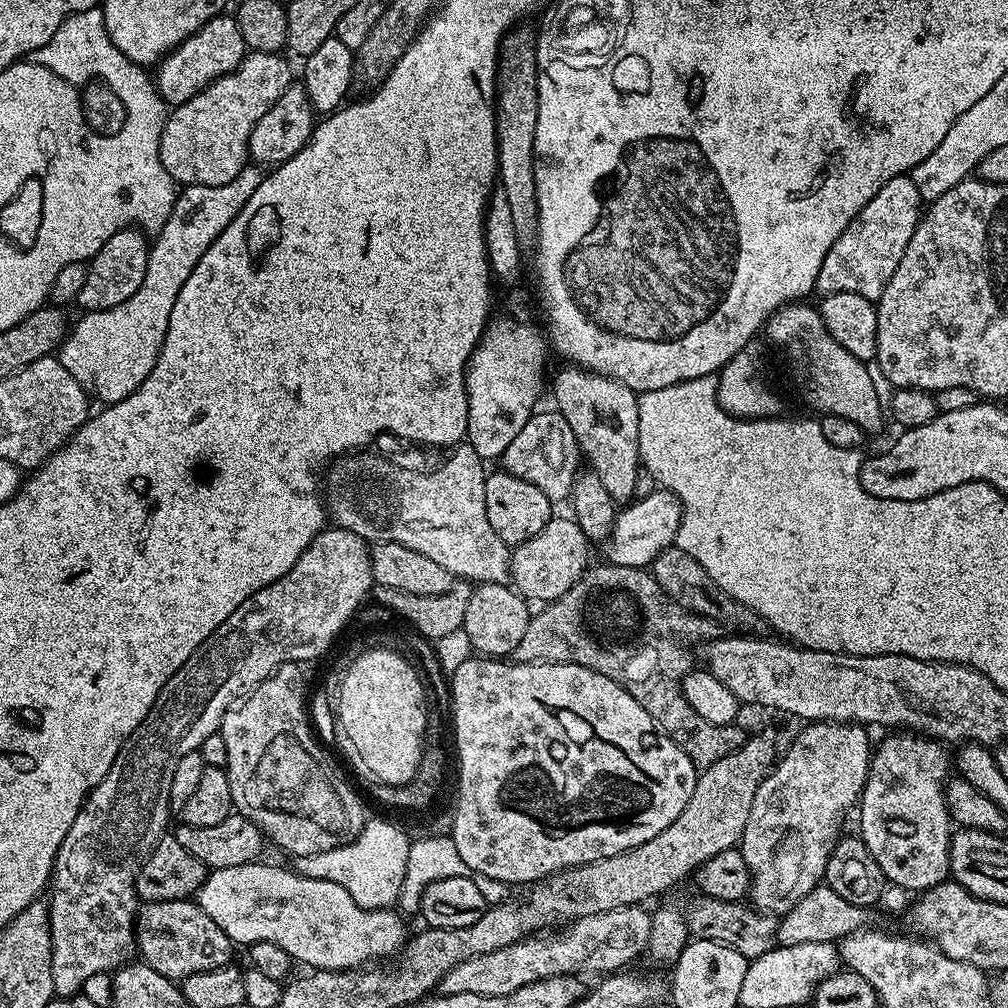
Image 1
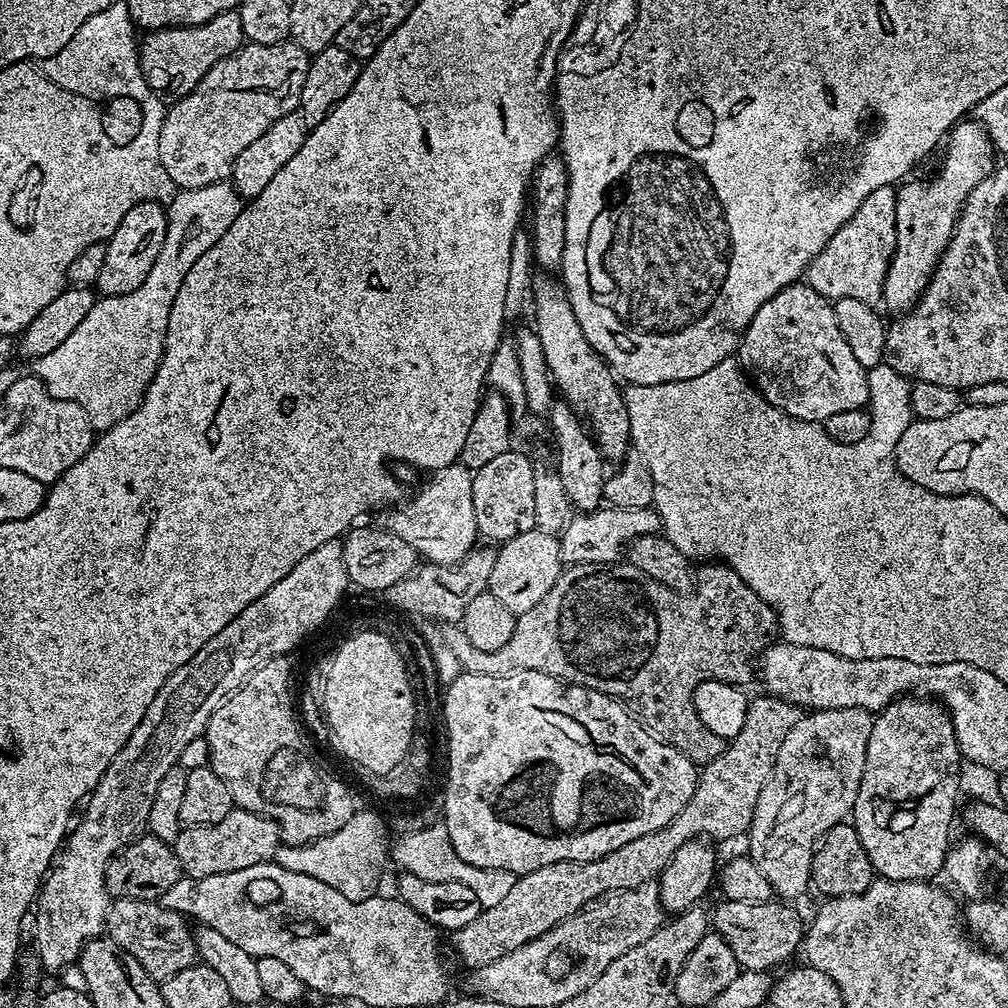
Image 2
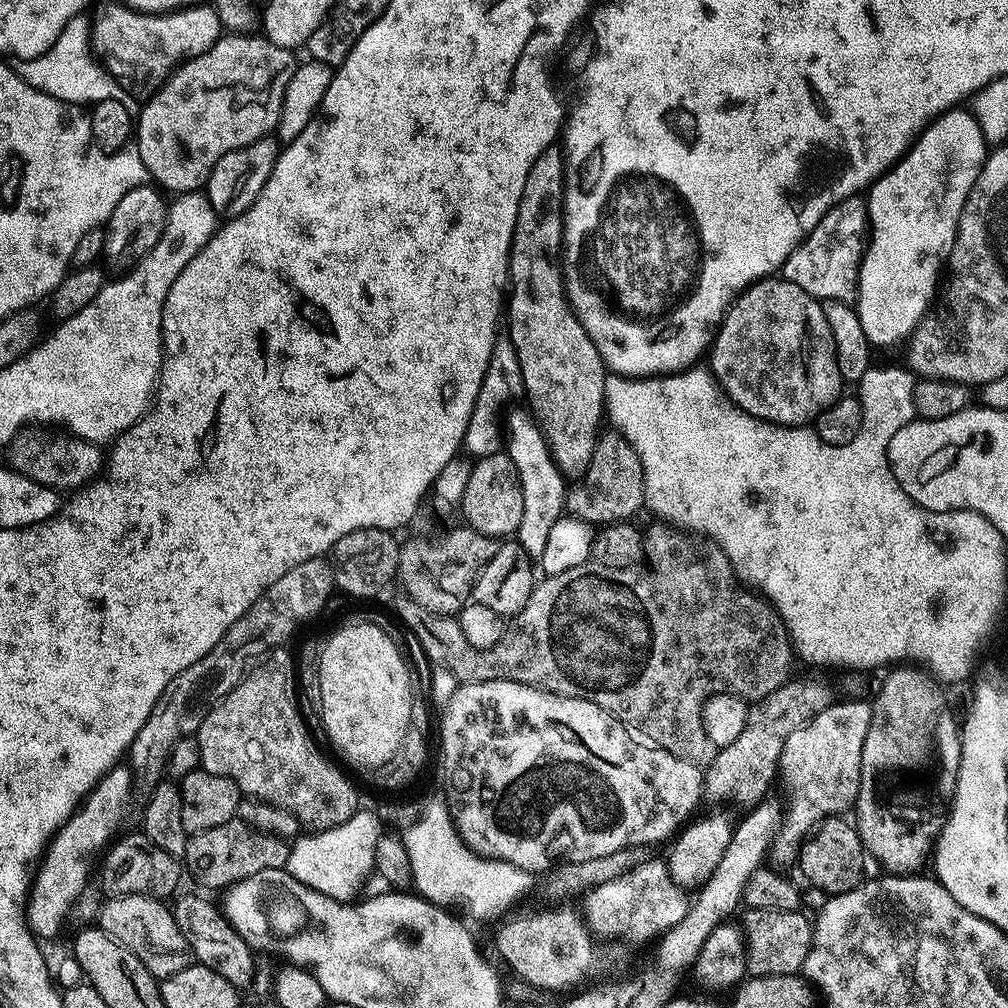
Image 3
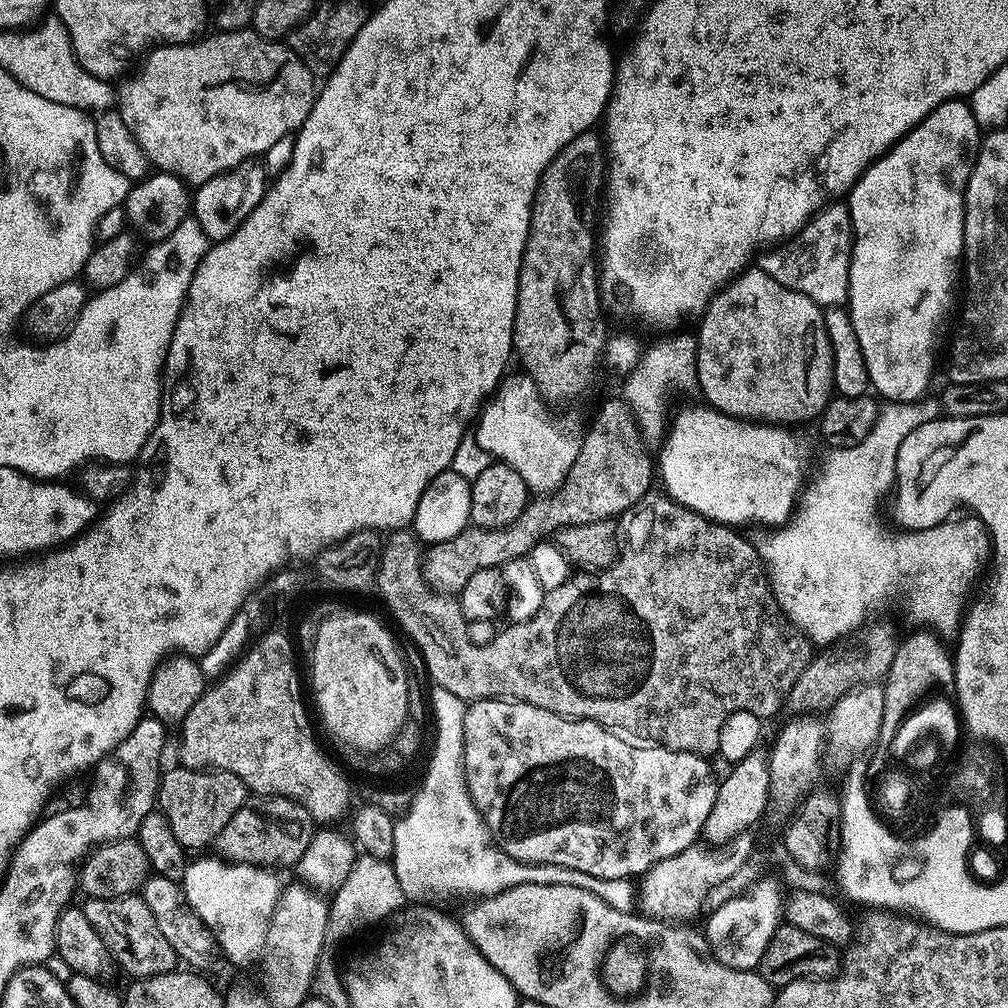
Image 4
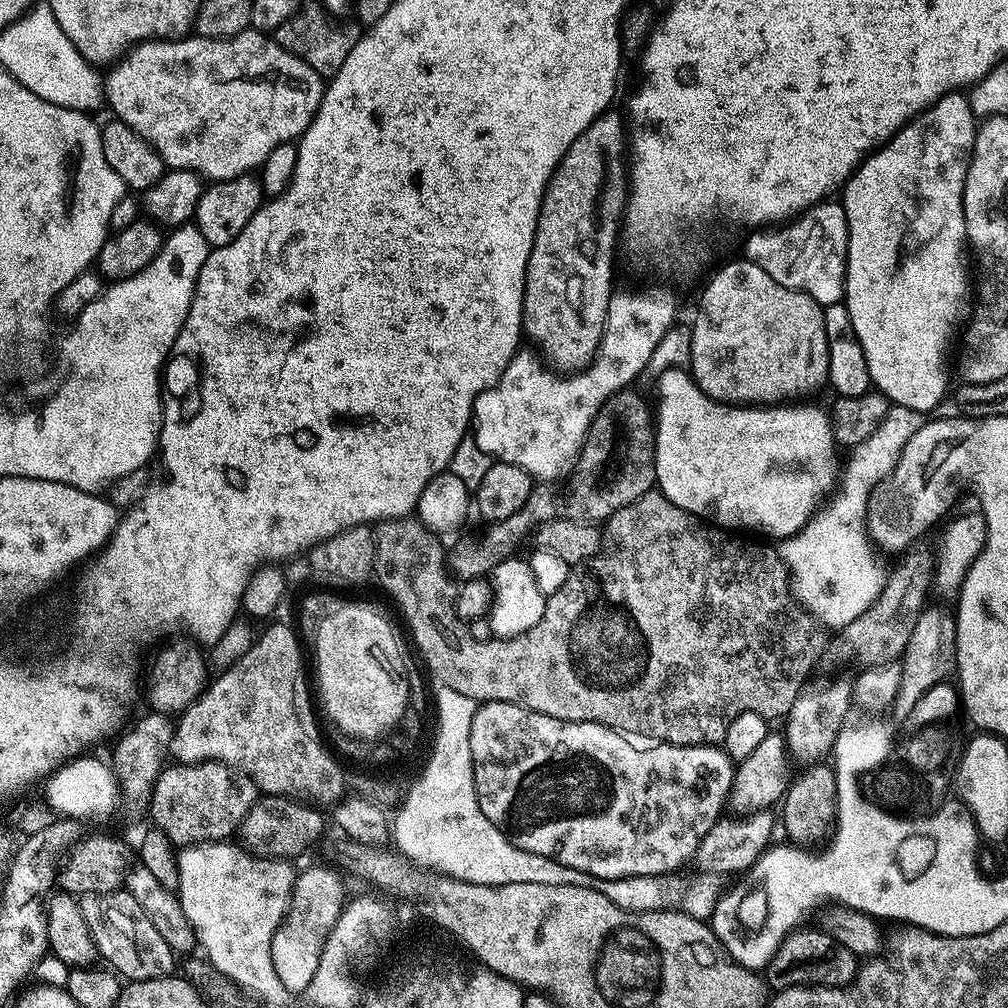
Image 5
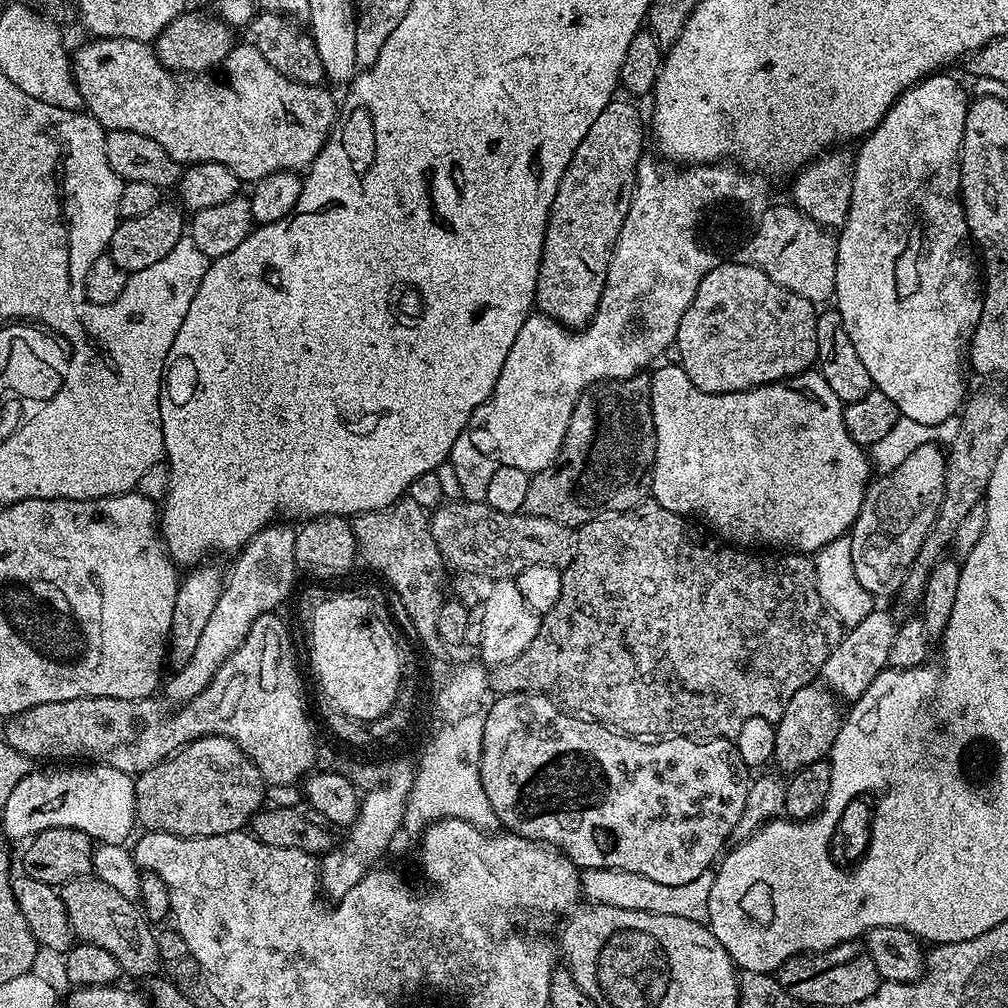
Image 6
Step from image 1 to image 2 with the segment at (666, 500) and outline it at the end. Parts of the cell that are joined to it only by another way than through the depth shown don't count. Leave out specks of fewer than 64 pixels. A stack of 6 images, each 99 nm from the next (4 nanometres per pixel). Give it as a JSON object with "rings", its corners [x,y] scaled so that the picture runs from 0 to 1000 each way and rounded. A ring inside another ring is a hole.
{"rings":[[[596,502],[590,508],[571,510],[561,520],[555,533],[556,550],[561,561],[609,560],[620,551],[628,536],[638,532],[650,532],[656,527],[655,512],[650,503],[608,504]]]}

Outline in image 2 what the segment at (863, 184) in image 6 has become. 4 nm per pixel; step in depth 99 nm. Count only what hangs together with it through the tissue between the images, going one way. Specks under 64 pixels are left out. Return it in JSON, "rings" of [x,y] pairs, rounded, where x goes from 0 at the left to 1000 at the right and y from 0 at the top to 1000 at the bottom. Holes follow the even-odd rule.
{"rings":[[[957,117],[941,129],[938,138],[935,143],[935,152],[937,156],[933,159],[933,168],[929,175],[922,179],[905,179],[894,182],[889,189],[889,247],[885,252],[885,259],[881,262],[879,274],[877,276],[877,291],[875,293],[875,302],[885,309],[885,312],[896,312],[913,297],[917,286],[922,278],[925,277],[925,269],[929,266],[933,253],[937,251],[937,246],[944,234],[945,227],[948,226],[948,217],[952,214],[952,207],[956,205],[956,200],[962,188],[974,181],[986,170],[984,155],[986,148],[984,139],[977,133],[965,118]]]}

